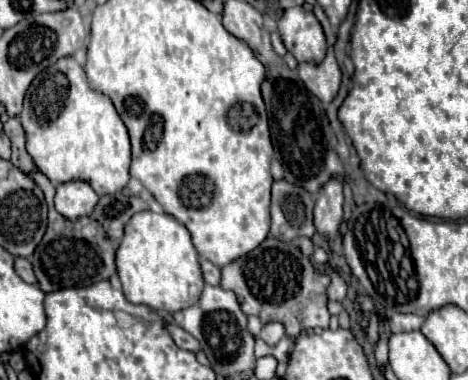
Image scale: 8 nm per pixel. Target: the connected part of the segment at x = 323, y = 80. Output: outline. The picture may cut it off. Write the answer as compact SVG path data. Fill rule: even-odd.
M328 47L324 61L318 65L300 63L298 75L314 97L318 97L322 103L330 103L340 87L340 69L334 57L334 47Z

